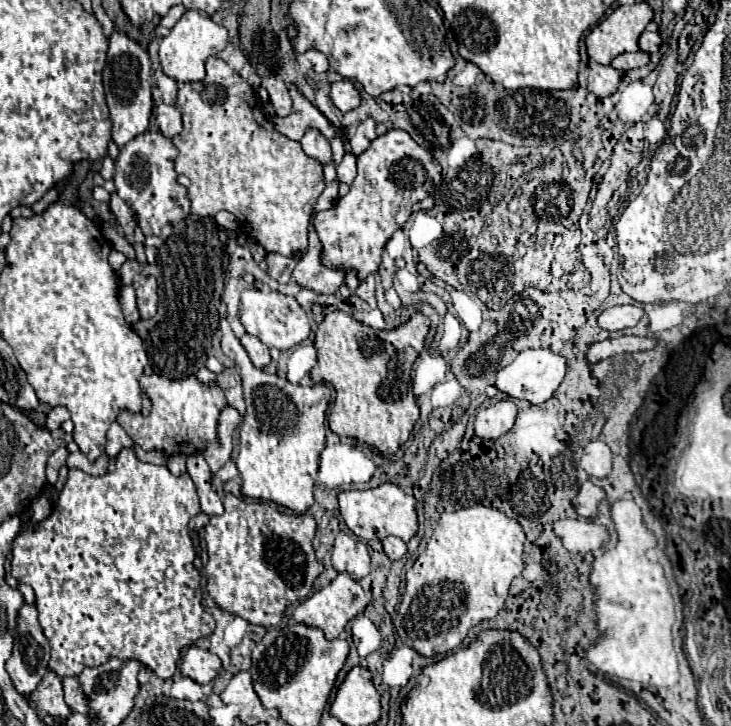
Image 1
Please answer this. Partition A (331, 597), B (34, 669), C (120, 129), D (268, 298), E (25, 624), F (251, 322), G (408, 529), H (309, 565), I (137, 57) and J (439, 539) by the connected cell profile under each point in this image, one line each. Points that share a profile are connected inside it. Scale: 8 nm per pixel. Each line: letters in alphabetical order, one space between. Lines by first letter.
A
B E
C I
D F
G
H
J

